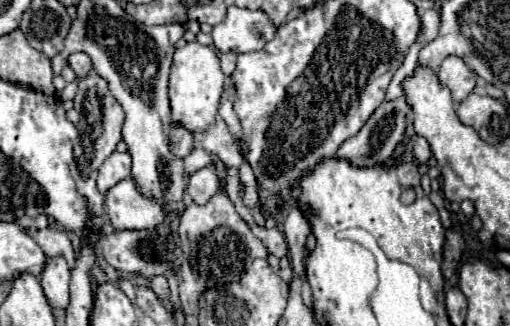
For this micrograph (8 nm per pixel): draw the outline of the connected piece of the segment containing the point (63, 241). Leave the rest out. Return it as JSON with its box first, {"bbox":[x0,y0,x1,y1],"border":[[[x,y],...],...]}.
{"bbox":[28,228,76,270],"border":[[[30,228],[28,230],[36,242],[42,246],[42,250],[54,258],[54,256],[62,256],[66,258],[70,270],[74,270],[74,264],[76,264],[76,258],[74,258],[74,252],[72,252],[72,244],[66,236],[66,232],[60,232],[60,230],[50,230],[50,228],[44,228],[44,230],[36,230],[36,228]]]}

